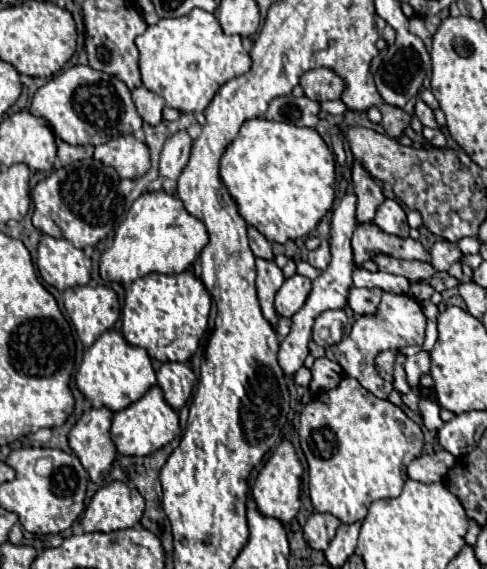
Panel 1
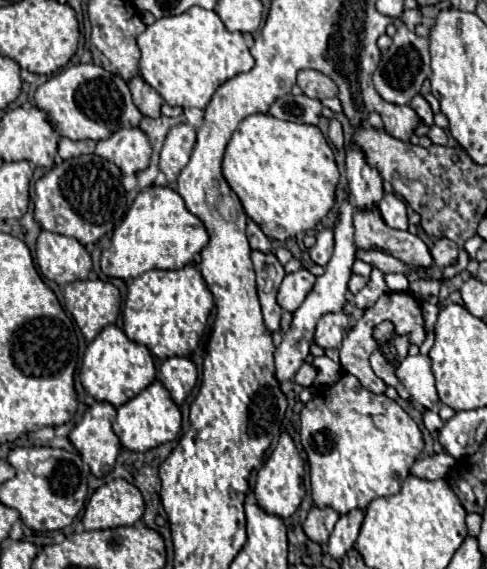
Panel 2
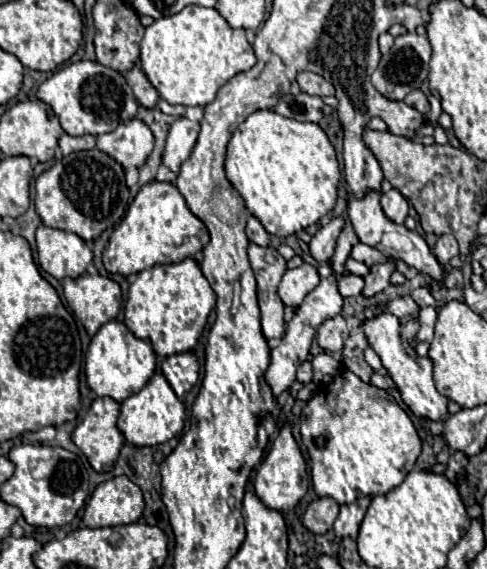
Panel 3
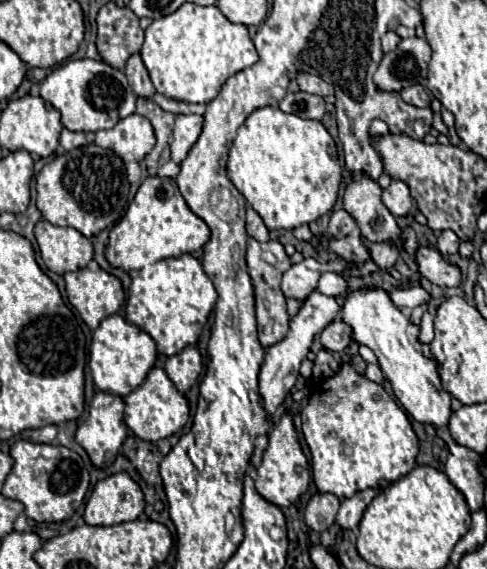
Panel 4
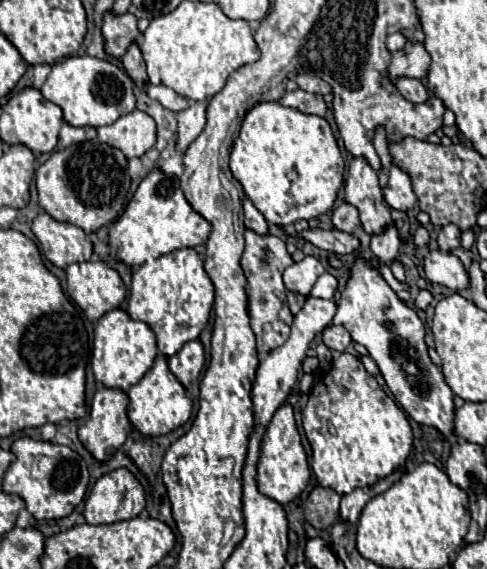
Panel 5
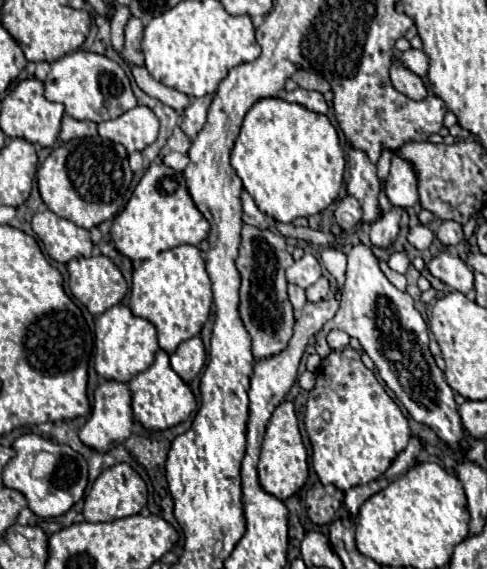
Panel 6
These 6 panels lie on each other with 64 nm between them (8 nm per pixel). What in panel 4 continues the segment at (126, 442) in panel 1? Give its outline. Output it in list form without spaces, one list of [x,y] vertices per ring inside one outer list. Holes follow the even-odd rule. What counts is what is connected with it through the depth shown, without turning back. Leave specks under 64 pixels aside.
[[[152,368],[148,378],[144,380],[144,384],[124,398],[124,404],[126,404],[126,408],[124,408],[122,422],[130,430],[130,434],[142,442],[158,442],[158,440],[164,440],[164,438],[176,434],[178,430],[182,430],[182,426],[186,424],[186,420],[190,416],[186,398],[174,388],[174,384],[166,376],[164,368]]]

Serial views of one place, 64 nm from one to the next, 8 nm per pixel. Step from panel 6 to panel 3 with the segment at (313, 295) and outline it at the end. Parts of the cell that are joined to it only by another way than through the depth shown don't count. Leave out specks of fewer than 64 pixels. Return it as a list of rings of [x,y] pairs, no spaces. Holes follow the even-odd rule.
[[[350,274],[350,276],[344,276],[344,278],[340,280],[340,294],[342,294],[342,296],[358,298],[360,292],[362,292],[362,288],[364,288],[364,280],[362,280],[360,276]]]

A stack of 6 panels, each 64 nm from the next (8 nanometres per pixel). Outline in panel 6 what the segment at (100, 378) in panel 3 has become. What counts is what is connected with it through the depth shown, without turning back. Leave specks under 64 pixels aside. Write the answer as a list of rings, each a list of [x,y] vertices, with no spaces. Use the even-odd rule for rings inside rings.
[[[116,304],[96,318],[96,358],[94,368],[104,380],[128,384],[136,374],[150,368],[158,350],[156,328],[130,312],[128,306]]]

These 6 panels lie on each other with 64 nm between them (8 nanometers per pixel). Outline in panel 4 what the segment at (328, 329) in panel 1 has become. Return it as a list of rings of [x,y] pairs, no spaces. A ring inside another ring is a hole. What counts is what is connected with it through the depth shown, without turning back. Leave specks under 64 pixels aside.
[[[340,318],[330,322],[320,334],[320,344],[330,352],[344,352],[348,348],[350,340],[352,340],[352,330]]]

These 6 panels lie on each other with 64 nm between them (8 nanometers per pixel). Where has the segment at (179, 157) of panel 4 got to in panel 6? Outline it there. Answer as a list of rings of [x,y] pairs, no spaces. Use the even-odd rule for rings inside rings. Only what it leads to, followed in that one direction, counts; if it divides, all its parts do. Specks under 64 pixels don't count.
[[[202,96],[202,98],[194,98],[190,102],[190,106],[184,110],[184,120],[180,124],[182,132],[188,136],[188,138],[194,138],[206,124],[206,112],[208,112],[208,106],[212,102],[212,96]]]

